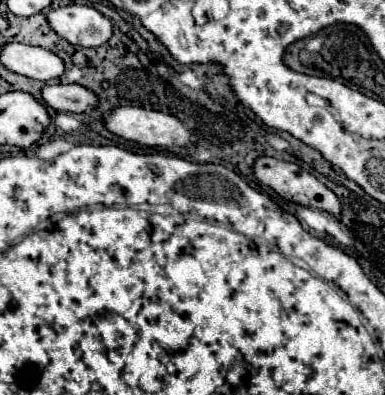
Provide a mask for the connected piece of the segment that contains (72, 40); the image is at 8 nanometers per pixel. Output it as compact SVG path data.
M65 6L45 14L51 30L73 46L101 46L113 34L113 24L91 6Z

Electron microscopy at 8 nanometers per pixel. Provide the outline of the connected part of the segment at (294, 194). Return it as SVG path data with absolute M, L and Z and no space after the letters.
M261 156L253 164L253 174L259 182L273 188L285 200L297 202L307 208L325 210L329 214L341 212L337 196L325 184L321 184L313 174L301 170L293 162Z

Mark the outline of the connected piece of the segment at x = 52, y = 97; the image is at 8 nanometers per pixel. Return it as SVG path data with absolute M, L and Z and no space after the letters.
M45 84L41 88L41 98L59 112L85 112L87 104L97 104L97 96L79 84Z

